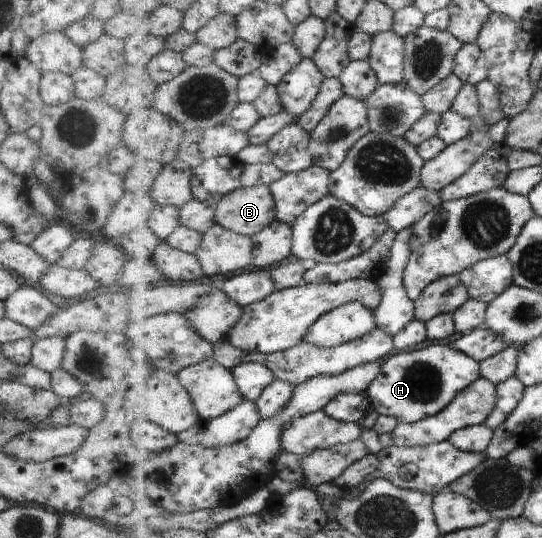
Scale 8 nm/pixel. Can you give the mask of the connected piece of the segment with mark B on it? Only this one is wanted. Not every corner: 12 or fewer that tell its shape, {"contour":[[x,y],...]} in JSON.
{"contour":[[272,185],[220,201],[217,222],[254,237],[279,220]]}

